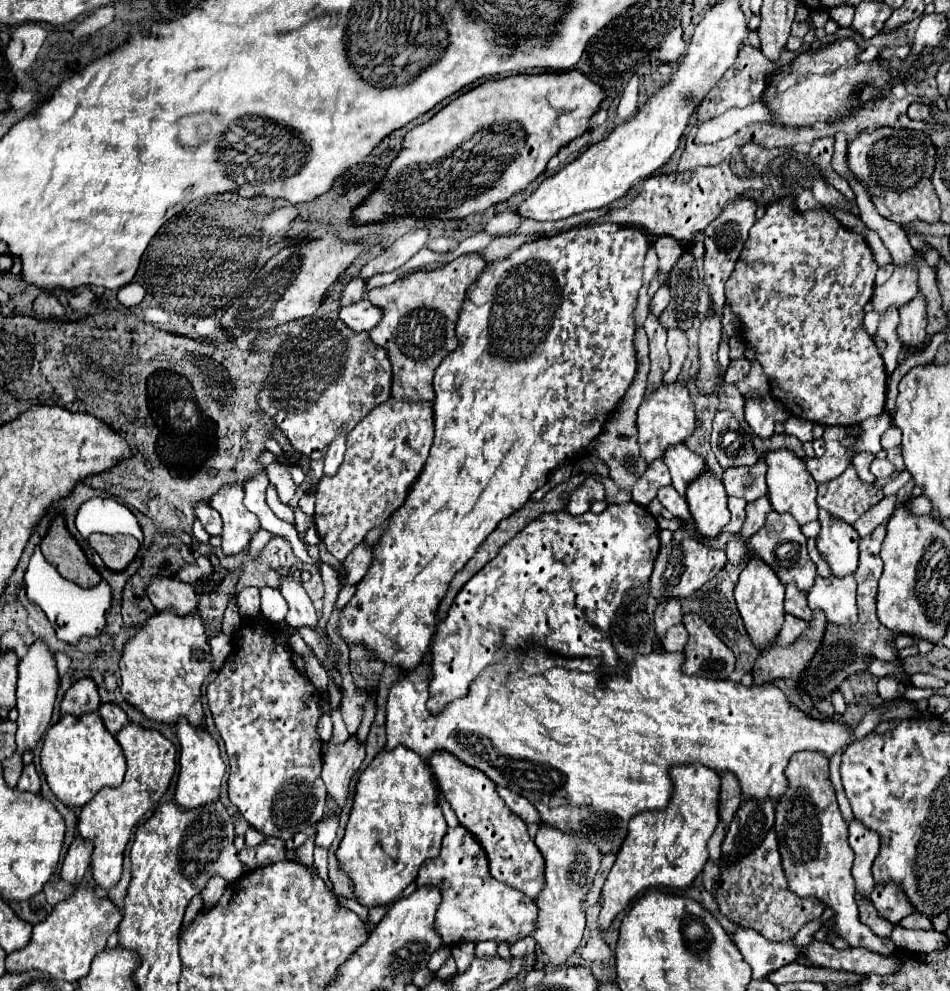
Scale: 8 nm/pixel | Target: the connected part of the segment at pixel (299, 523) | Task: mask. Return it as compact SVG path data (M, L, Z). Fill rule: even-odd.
M299 508L294 509L294 520L296 524L295 528L300 538L308 528L314 525L314 518L302 512Z

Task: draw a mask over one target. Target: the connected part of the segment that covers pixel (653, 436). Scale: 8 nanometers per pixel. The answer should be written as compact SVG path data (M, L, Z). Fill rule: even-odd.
M659 383L657 389L643 399L641 407L637 409L637 429L639 429L639 447L641 457L651 463L663 457L665 449L677 443L683 443L695 429L695 405L689 397L689 391L683 383Z

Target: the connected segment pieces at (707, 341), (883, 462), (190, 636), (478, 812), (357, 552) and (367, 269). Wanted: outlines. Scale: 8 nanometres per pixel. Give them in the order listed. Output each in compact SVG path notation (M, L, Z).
M713 307L707 309L705 319L701 321L699 329L699 357L701 357L701 371L697 383L703 393L713 391L715 371L717 371L717 345L721 339L721 317L713 315Z
M875 459L875 461L871 463L871 473L873 473L875 477L891 477L891 475L895 473L895 467L893 467L893 463L887 461L887 459Z
M157 611L121 651L121 693L127 703L135 705L149 719L175 723L179 717L185 717L189 723L201 727L201 685L211 673L211 665L213 657L201 613L173 615L173 611Z
M437 751L433 759L429 759L431 769L439 781L443 797L451 803L459 823L473 833L477 843L481 843L487 859L489 859L489 871L491 875L511 885L513 889L523 891L531 899L537 897L537 893L543 889L543 869L545 861L537 851L537 845L527 833L525 823L505 807L503 799L495 791L495 783L487 779L487 775L481 775L481 771L461 763L459 759L453 759L447 751Z
M365 541L359 543L359 547L355 547L347 559L343 561L343 567L347 571L347 577L341 585L353 585L359 583L365 575L365 571L369 569L369 563L373 561L373 545L367 545Z
M415 229L407 235L403 235L393 247L389 247L387 251L377 255L369 263L365 263L365 267L361 269L361 279L367 281L377 273L389 273L389 271L405 265L419 249L425 247L427 237L429 237L427 229Z

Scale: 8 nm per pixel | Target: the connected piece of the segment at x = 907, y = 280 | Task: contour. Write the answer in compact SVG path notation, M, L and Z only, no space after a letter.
M903 263L895 265L893 275L875 289L873 295L873 309L881 315L885 313L891 305L905 305L917 295L917 267L913 263Z

